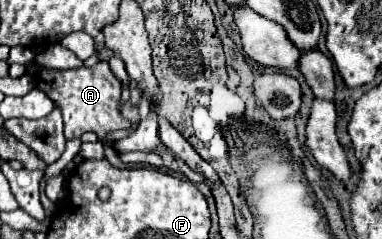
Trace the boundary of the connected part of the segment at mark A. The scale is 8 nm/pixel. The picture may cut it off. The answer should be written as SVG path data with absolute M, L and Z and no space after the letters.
M99 61L93 67L79 67L73 71L57 71L44 68L36 80L36 87L45 91L63 113L64 135L67 139L81 137L85 131L95 131L99 139L111 129L127 129L131 123L119 115L121 83L109 69L107 61Z

